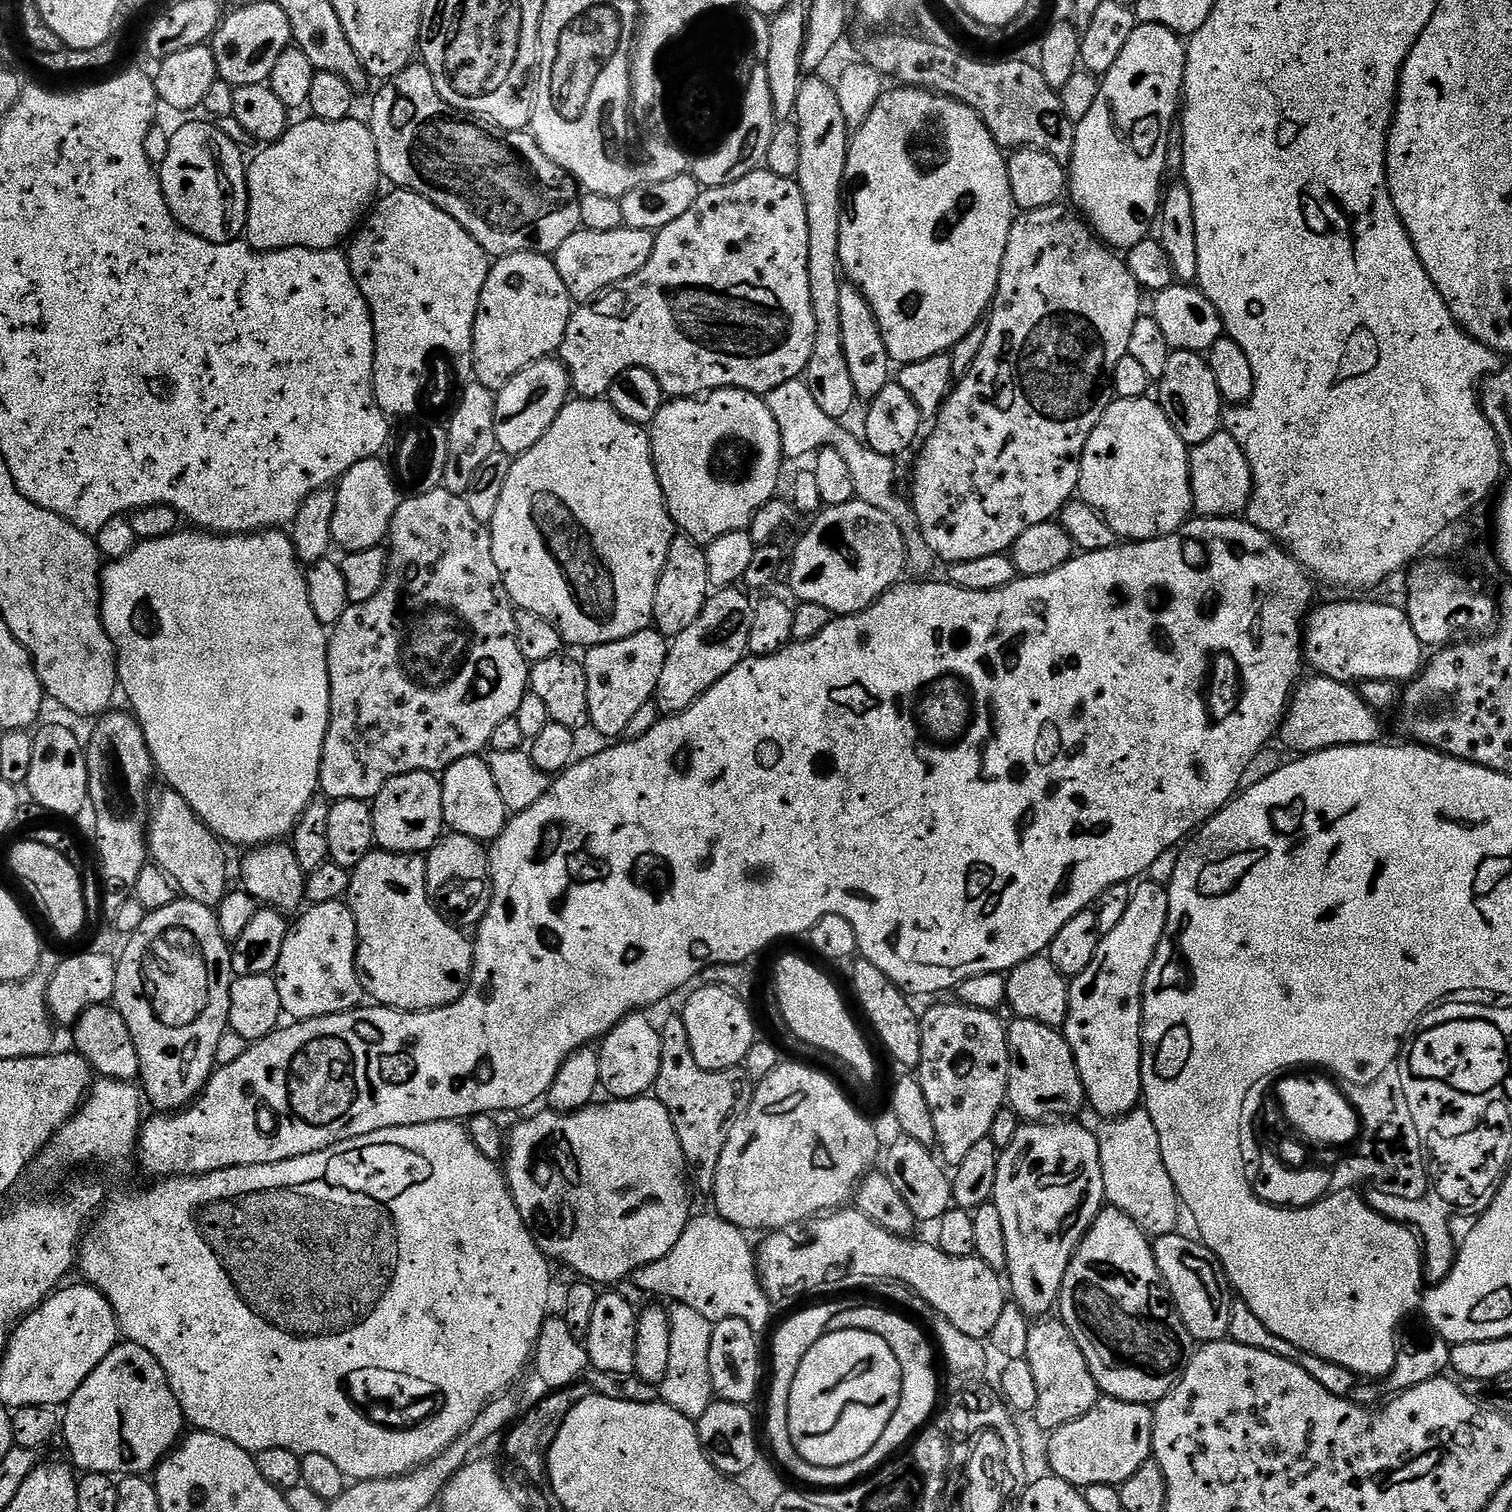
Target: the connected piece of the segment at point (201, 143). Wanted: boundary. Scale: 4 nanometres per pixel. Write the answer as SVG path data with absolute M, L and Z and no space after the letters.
M215 123L184 124L170 135L166 162L158 165L160 189L180 227L215 244L230 244L245 235L248 226L246 156Z

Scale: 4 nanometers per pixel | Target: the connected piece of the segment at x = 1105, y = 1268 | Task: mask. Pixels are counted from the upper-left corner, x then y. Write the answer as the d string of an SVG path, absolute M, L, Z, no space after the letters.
M1111 1206L1101 1208L1098 1215L1096 1215L1095 1222L1088 1227L1088 1232L1081 1238L1080 1244L1076 1247L1075 1254L1072 1255L1072 1261L1066 1270L1066 1278L1062 1278L1062 1290L1060 1291L1060 1299L1058 1301L1059 1319L1063 1320L1064 1325L1070 1330L1074 1342L1078 1342L1078 1346L1090 1366L1090 1374L1094 1374L1094 1382L1100 1388L1101 1393L1105 1397L1114 1400L1125 1400L1126 1402L1147 1404L1149 1406L1155 1406L1166 1394L1170 1394L1170 1390L1184 1377L1184 1371L1188 1363L1192 1361L1194 1351L1192 1335L1190 1334L1190 1330L1186 1330L1186 1326L1182 1322L1178 1310L1172 1304L1172 1295L1162 1278L1162 1274L1158 1270L1158 1262L1154 1258L1152 1245L1153 1241L1150 1239L1148 1233L1136 1225L1134 1218L1130 1218L1122 1210Z

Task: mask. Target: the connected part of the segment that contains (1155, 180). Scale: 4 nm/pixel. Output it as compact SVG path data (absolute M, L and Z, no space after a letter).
M1137 23L1122 54L1118 54L1118 62L1114 62L1100 80L1094 106L1090 106L1086 118L1075 125L1076 137L1070 161L1071 203L1083 213L1097 237L1113 250L1138 246L1138 242L1149 239L1151 228L1153 231L1162 199L1160 183L1166 180L1166 138L1182 104L1185 55L1185 41L1177 33L1161 24Z

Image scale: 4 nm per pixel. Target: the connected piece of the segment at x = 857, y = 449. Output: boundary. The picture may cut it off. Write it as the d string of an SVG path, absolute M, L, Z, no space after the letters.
M844 432L838 441L839 450L846 458L847 465L850 466L850 474L854 474L856 499L866 502L870 506L875 506L876 509L882 510L882 514L894 518L894 526L898 526L898 530L902 530L904 535L907 575L912 578L931 577L928 575L938 567L938 561L934 550L930 550L929 544L926 543L926 534L922 534L920 523L911 503L905 497L903 500L899 490L896 489L897 461L893 457L878 454L873 448L868 447L859 435L856 436Z

